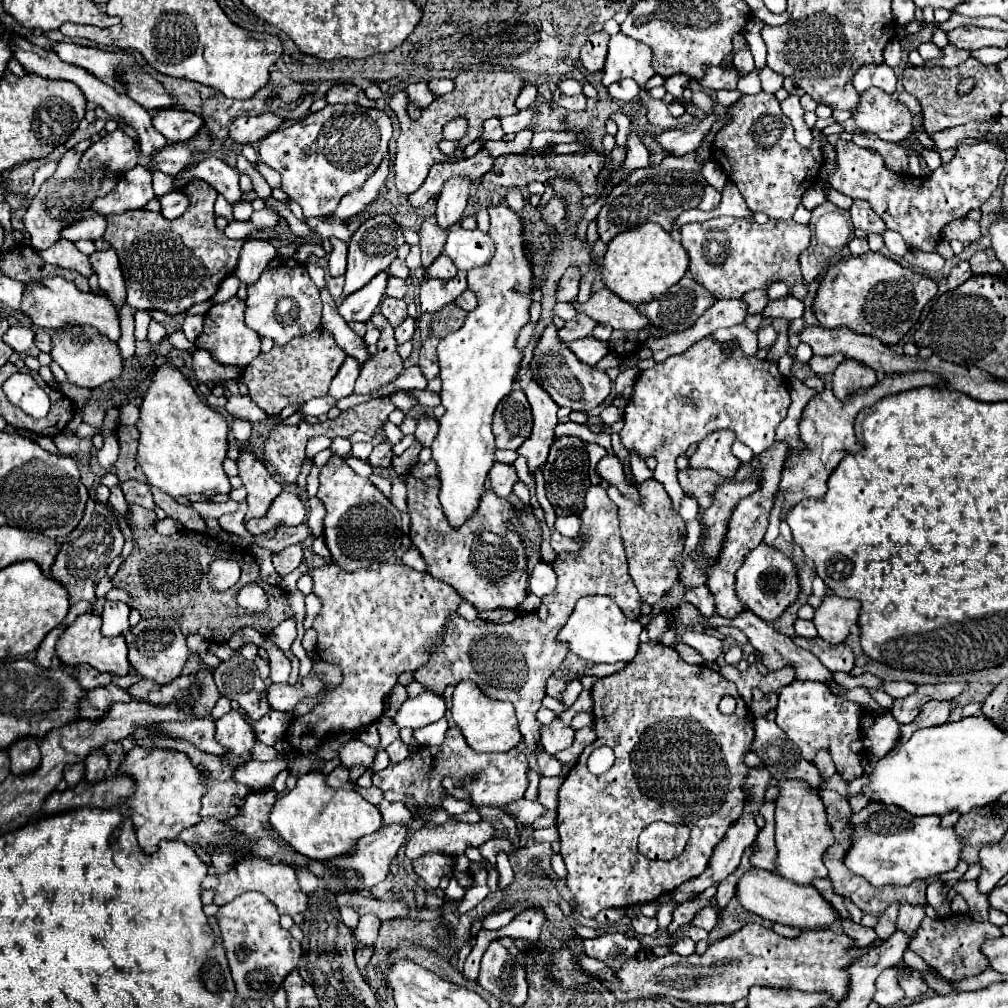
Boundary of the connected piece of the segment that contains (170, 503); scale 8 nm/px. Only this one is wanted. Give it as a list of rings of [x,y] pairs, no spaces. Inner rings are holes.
[[[151,487],[151,492],[155,504],[162,508],[170,518],[178,520],[186,530],[192,530],[192,532],[204,532],[206,530],[206,522],[202,520],[202,516],[196,510],[178,504],[174,498],[170,498],[161,490]]]

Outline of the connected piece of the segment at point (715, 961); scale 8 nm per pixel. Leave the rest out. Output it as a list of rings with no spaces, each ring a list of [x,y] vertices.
[[[746,924],[736,934],[708,946],[702,956],[680,956],[676,952],[668,952],[644,962],[632,958],[616,972],[618,984],[604,982],[604,986],[608,986],[622,1002],[646,996],[670,996],[692,1004],[732,1004],[746,998],[752,986],[766,986],[828,992],[830,1000],[838,1004],[850,992],[848,968],[870,950],[872,946],[858,948],[850,936],[832,930],[810,930],[802,932],[798,938],[782,938],[760,924]]]

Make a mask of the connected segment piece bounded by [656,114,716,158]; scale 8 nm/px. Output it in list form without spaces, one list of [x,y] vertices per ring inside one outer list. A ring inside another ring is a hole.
[[[708,116],[706,120],[702,120],[696,126],[686,126],[686,128],[672,128],[672,130],[664,130],[662,134],[656,136],[656,142],[662,146],[662,150],[668,156],[676,156],[682,158],[690,152],[696,152],[700,146],[702,136],[712,128],[716,116]]]

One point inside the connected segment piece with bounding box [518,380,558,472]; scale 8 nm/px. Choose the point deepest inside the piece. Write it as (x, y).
(536, 448)

